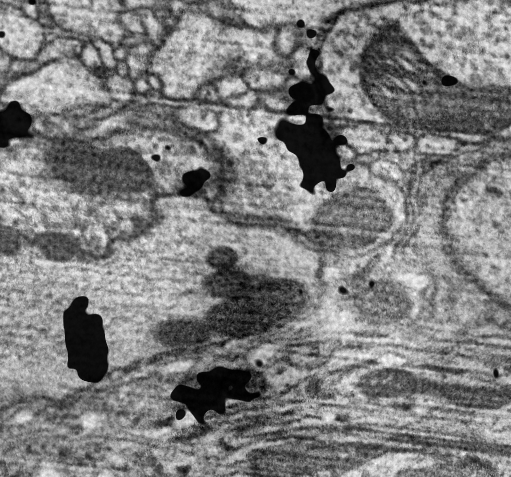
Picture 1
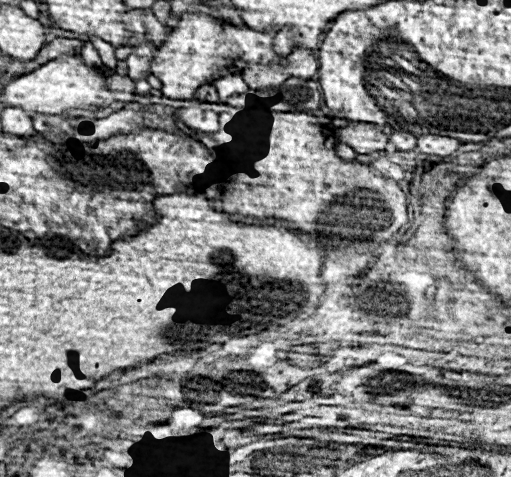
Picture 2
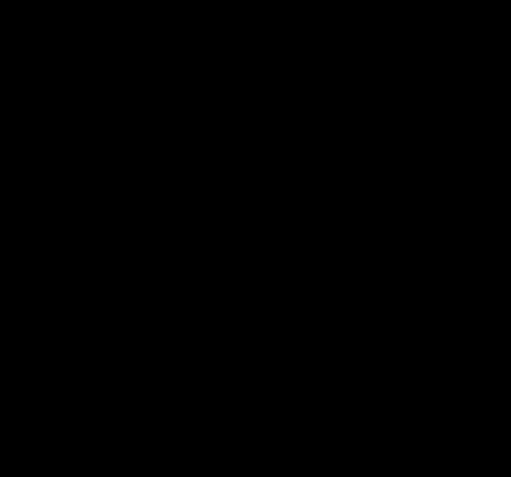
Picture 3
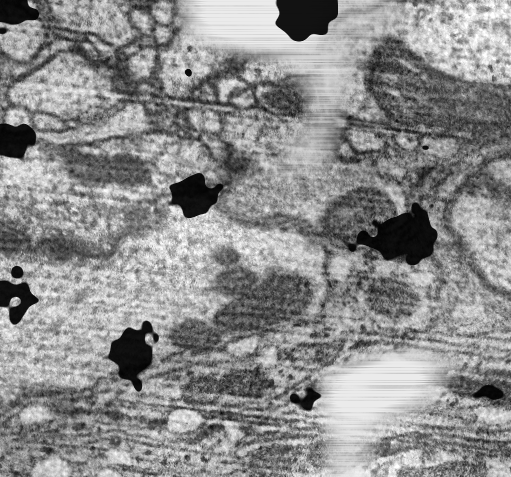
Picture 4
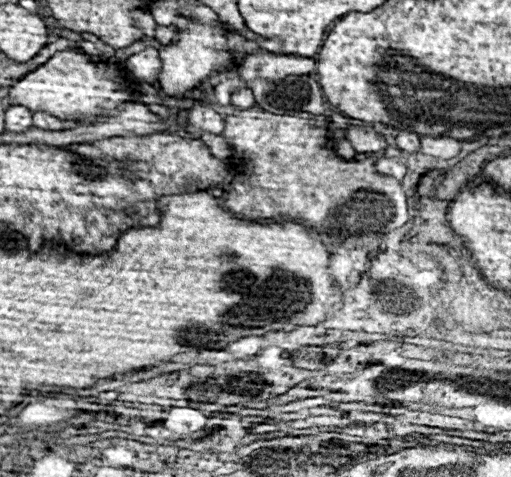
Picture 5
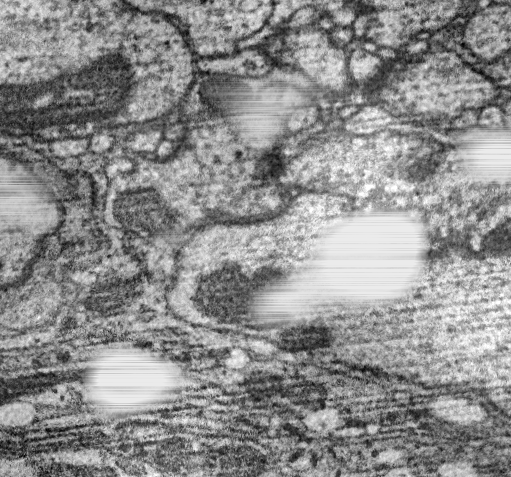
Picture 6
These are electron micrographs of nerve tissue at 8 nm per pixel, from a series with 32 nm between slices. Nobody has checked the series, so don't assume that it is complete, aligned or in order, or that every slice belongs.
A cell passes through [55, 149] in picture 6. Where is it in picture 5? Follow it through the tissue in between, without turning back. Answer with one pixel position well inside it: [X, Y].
[436, 147]

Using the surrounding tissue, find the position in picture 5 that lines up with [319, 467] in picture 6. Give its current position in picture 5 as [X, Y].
[191, 467]

